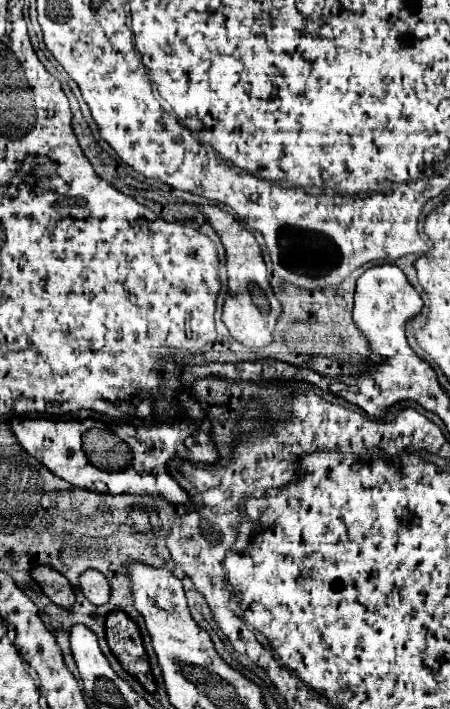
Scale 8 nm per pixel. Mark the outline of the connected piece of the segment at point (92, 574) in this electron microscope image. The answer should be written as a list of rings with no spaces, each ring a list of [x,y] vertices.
[[[86,569],[80,575],[80,583],[78,583],[80,591],[84,593],[84,597],[94,603],[94,605],[104,605],[108,603],[108,595],[110,595],[110,587],[108,587],[108,579],[104,579],[104,575],[96,569]]]

